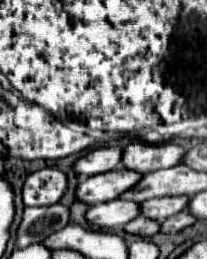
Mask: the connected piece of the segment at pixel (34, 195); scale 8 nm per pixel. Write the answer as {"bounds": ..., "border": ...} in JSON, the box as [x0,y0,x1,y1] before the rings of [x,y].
{"bounds":[22,168,68,206],"border":[[[44,168],[26,178],[22,196],[26,206],[50,206],[60,202],[66,190],[68,176],[56,168]]]}

